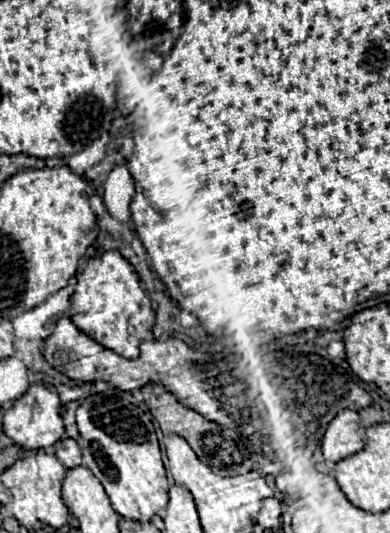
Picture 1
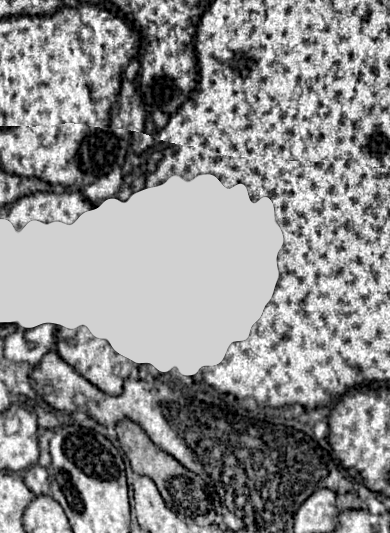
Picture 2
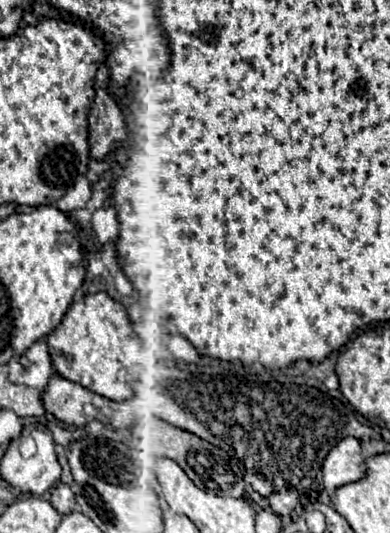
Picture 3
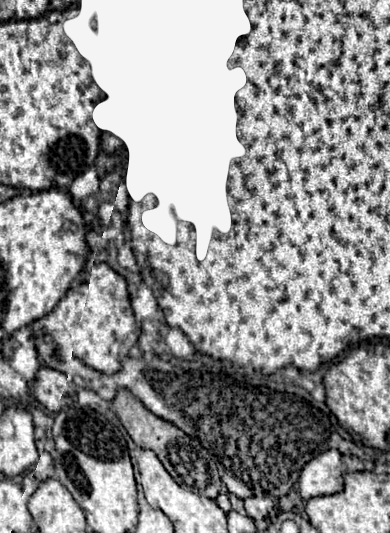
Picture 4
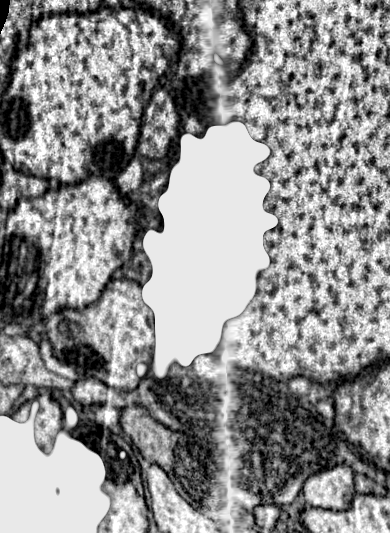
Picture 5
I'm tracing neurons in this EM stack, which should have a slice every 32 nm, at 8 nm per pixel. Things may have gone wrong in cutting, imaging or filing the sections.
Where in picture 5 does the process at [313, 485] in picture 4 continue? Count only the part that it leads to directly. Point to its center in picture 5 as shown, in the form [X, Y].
[333, 489]

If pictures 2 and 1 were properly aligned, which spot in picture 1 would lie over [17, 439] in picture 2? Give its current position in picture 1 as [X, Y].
[43, 415]

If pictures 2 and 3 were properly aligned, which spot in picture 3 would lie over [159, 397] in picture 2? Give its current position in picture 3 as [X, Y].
[164, 380]

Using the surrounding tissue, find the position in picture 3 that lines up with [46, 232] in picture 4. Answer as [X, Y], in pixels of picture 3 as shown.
[45, 246]

